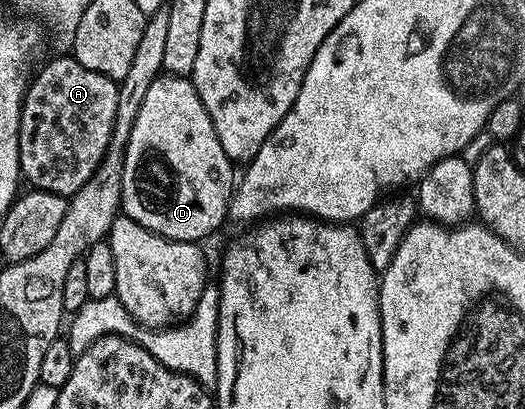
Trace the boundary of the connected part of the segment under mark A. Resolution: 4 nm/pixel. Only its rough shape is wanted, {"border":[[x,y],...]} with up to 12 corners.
{"border":[[73,57],[22,99],[21,178],[69,197],[96,173],[118,83]]}

